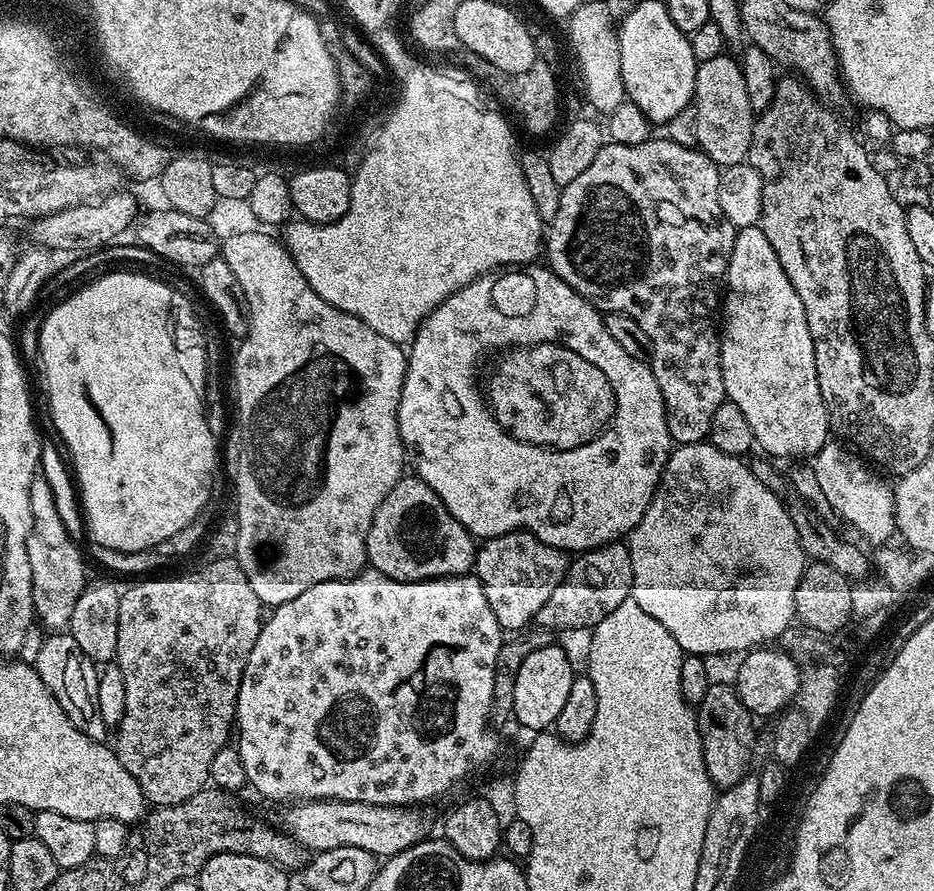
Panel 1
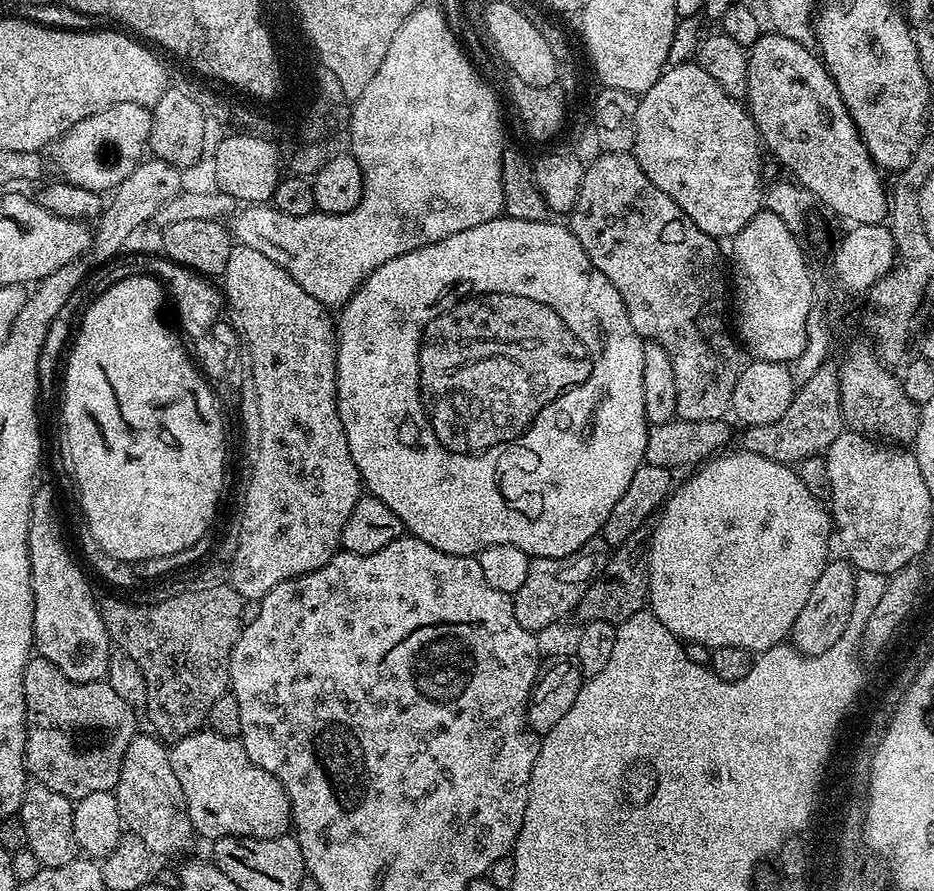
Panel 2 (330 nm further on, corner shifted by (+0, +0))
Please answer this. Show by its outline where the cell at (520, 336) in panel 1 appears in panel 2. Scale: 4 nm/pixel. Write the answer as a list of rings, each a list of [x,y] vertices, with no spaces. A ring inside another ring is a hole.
[[[501,215],[490,222],[482,222],[482,226],[470,226],[470,230],[462,230],[462,234],[450,234],[450,238],[442,238],[433,244],[422,246],[418,250],[410,250],[406,254],[398,254],[398,258],[390,258],[390,262],[382,262],[374,274],[370,274],[360,283],[356,293],[339,309],[336,324],[336,405],[338,418],[342,422],[342,430],[346,434],[346,442],[350,446],[350,458],[354,458],[354,466],[358,466],[363,487],[371,495],[376,496],[404,523],[405,529],[411,535],[417,536],[422,542],[434,546],[434,550],[442,550],[446,554],[455,556],[476,556],[484,548],[501,544],[502,546],[516,546],[527,554],[529,558],[566,558],[574,554],[586,542],[597,539],[603,533],[606,518],[610,518],[610,510],[618,503],[618,498],[626,494],[626,486],[634,479],[634,474],[644,463],[646,454],[646,438],[650,427],[644,403],[642,402],[642,350],[645,341],[636,333],[630,318],[626,314],[626,306],[622,302],[622,294],[614,290],[614,282],[590,262],[586,250],[582,250],[582,242],[574,238],[571,227],[552,224],[551,219],[538,222],[515,220]]]

